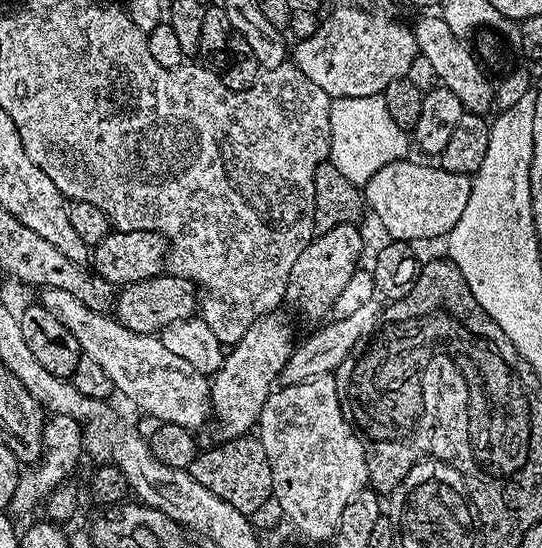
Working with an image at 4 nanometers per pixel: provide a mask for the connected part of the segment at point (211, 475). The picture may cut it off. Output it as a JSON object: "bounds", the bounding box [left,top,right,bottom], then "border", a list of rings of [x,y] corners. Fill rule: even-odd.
{"bounds":[190,435,272,514],"border":[[[255,435],[235,436],[233,440],[213,443],[213,448],[197,451],[190,469],[192,476],[218,494],[230,506],[245,514],[253,514],[264,503],[272,500],[272,475],[270,462],[266,458],[266,450],[262,450],[262,442]]]}

